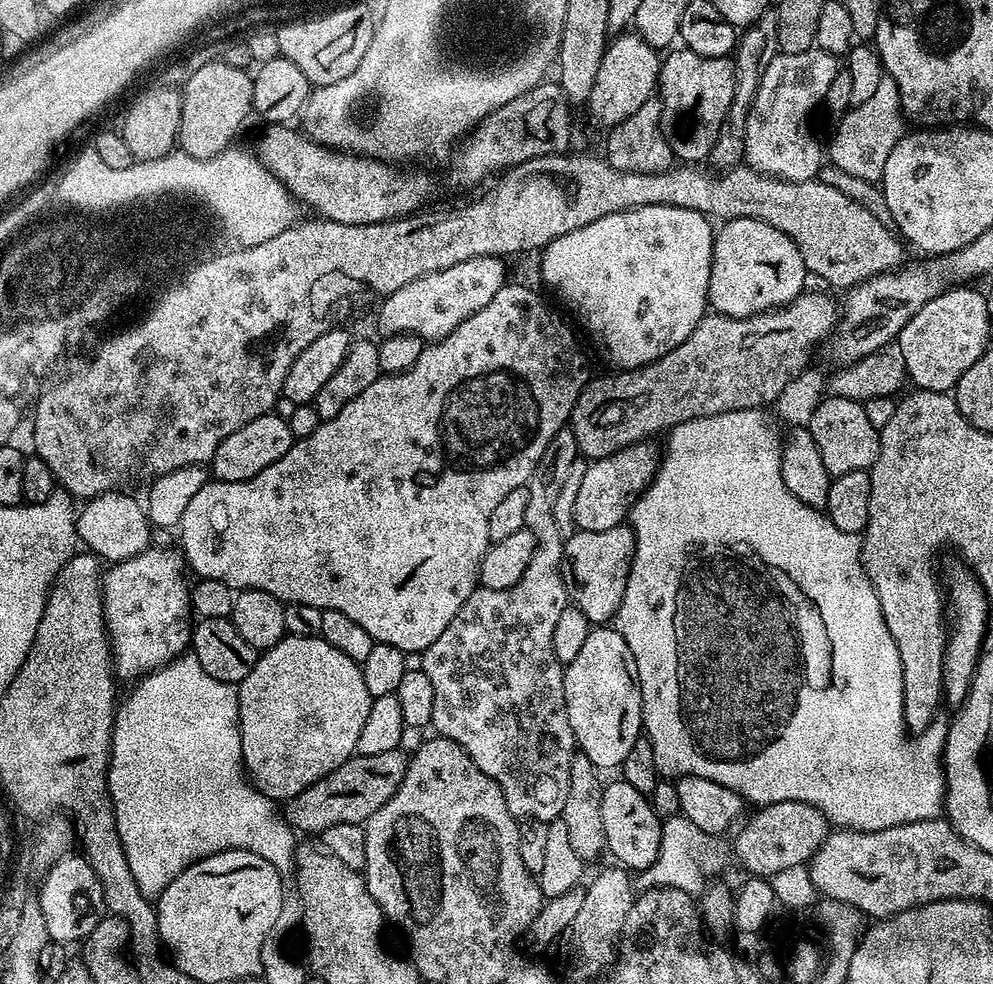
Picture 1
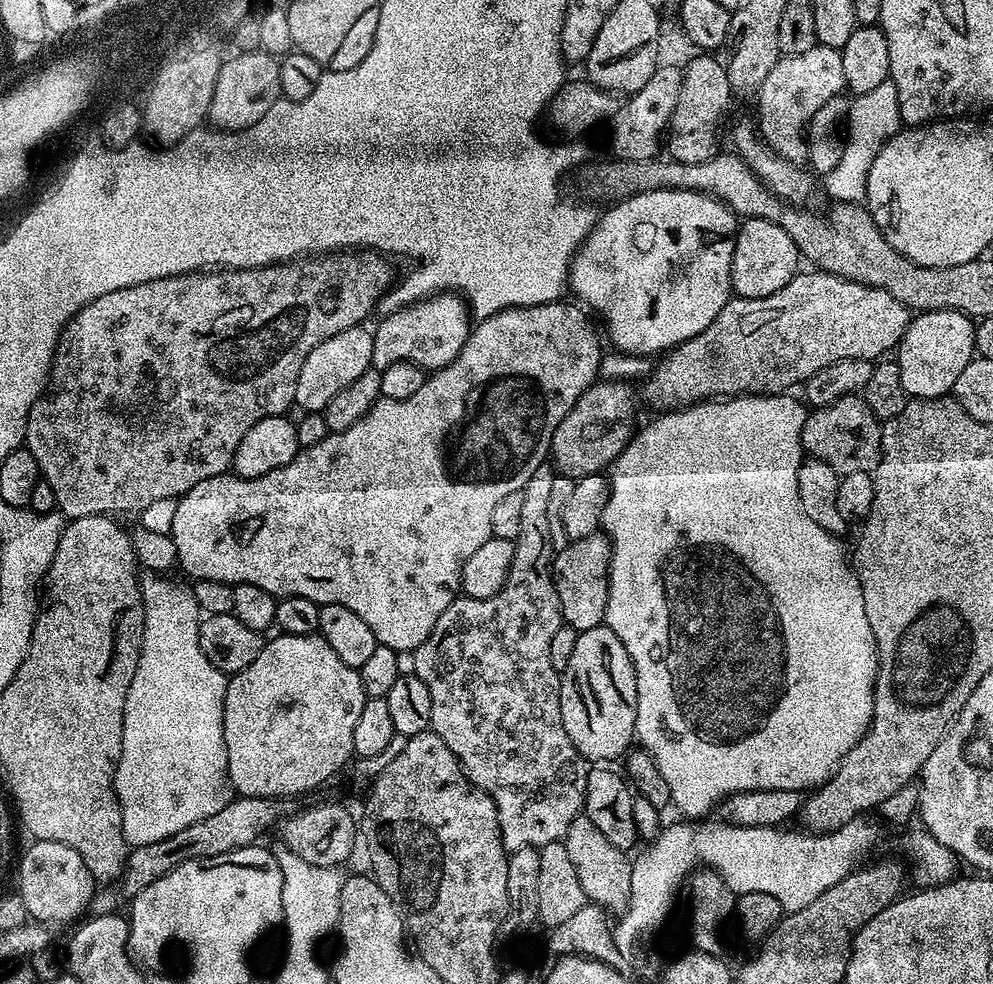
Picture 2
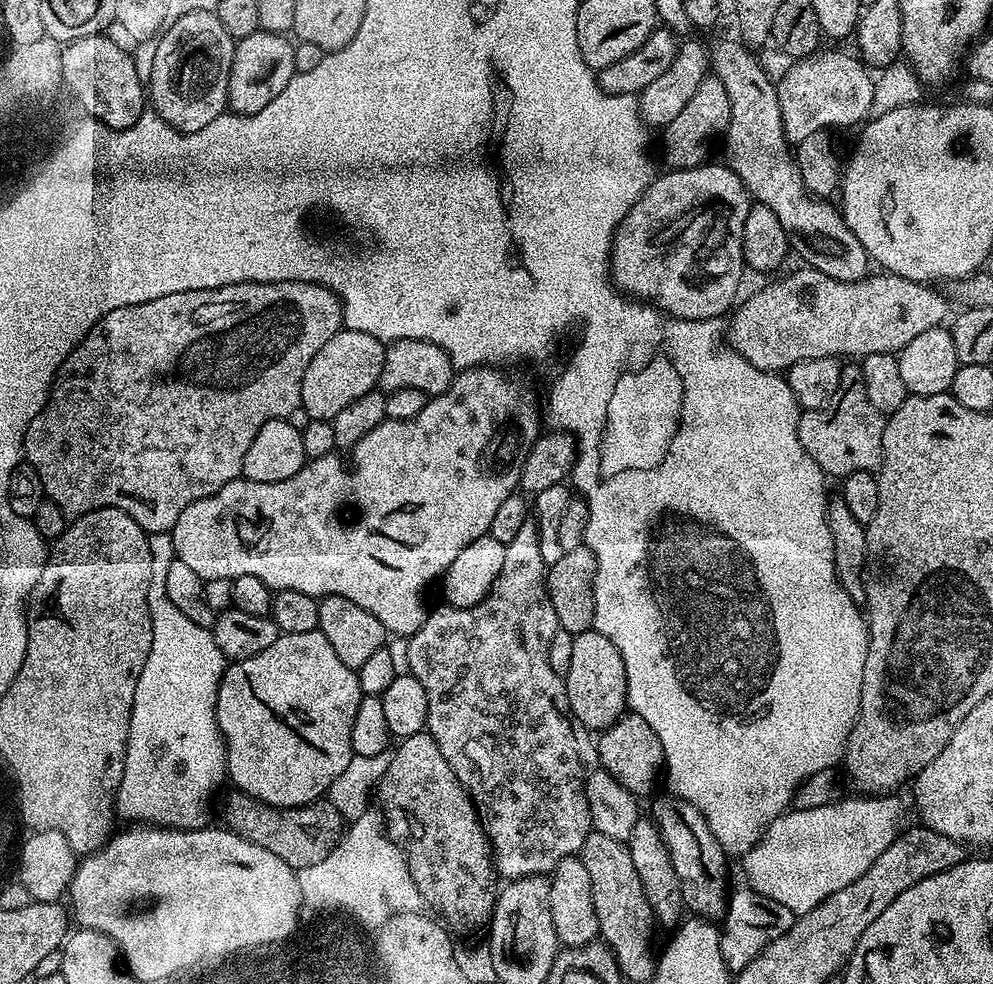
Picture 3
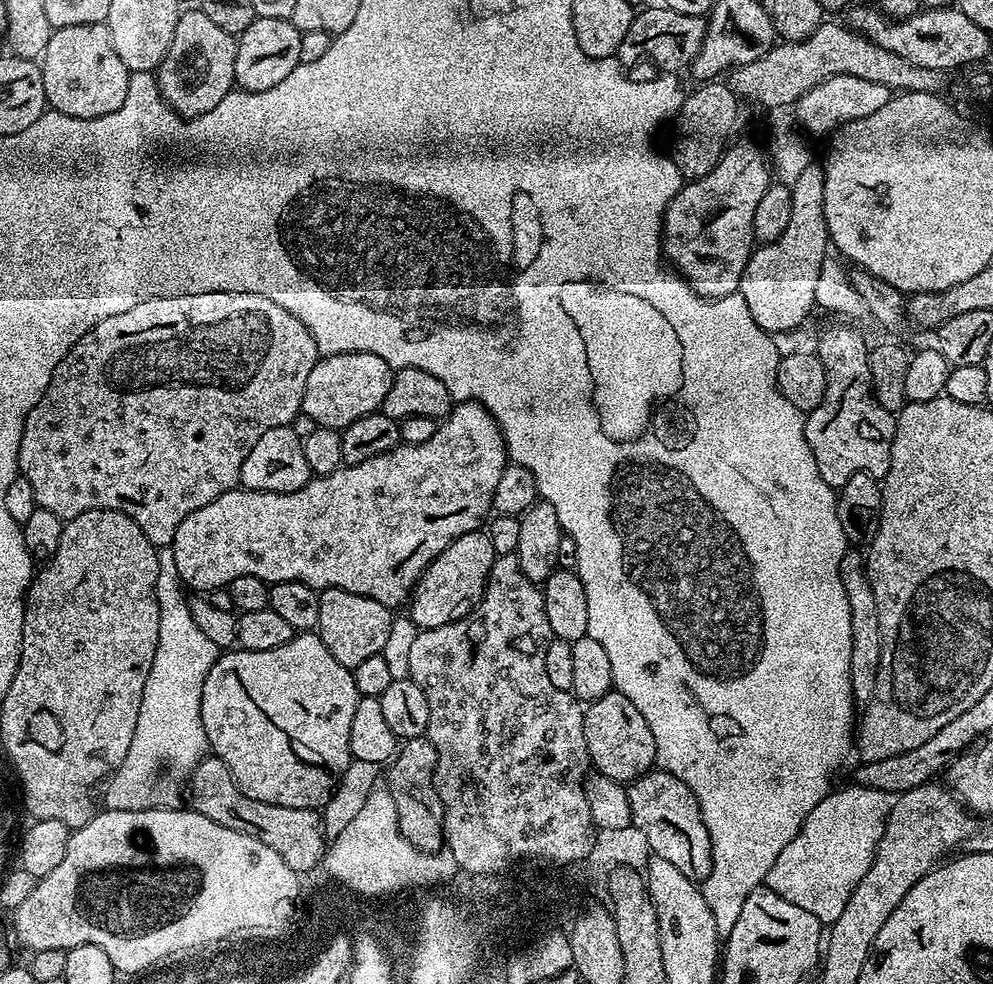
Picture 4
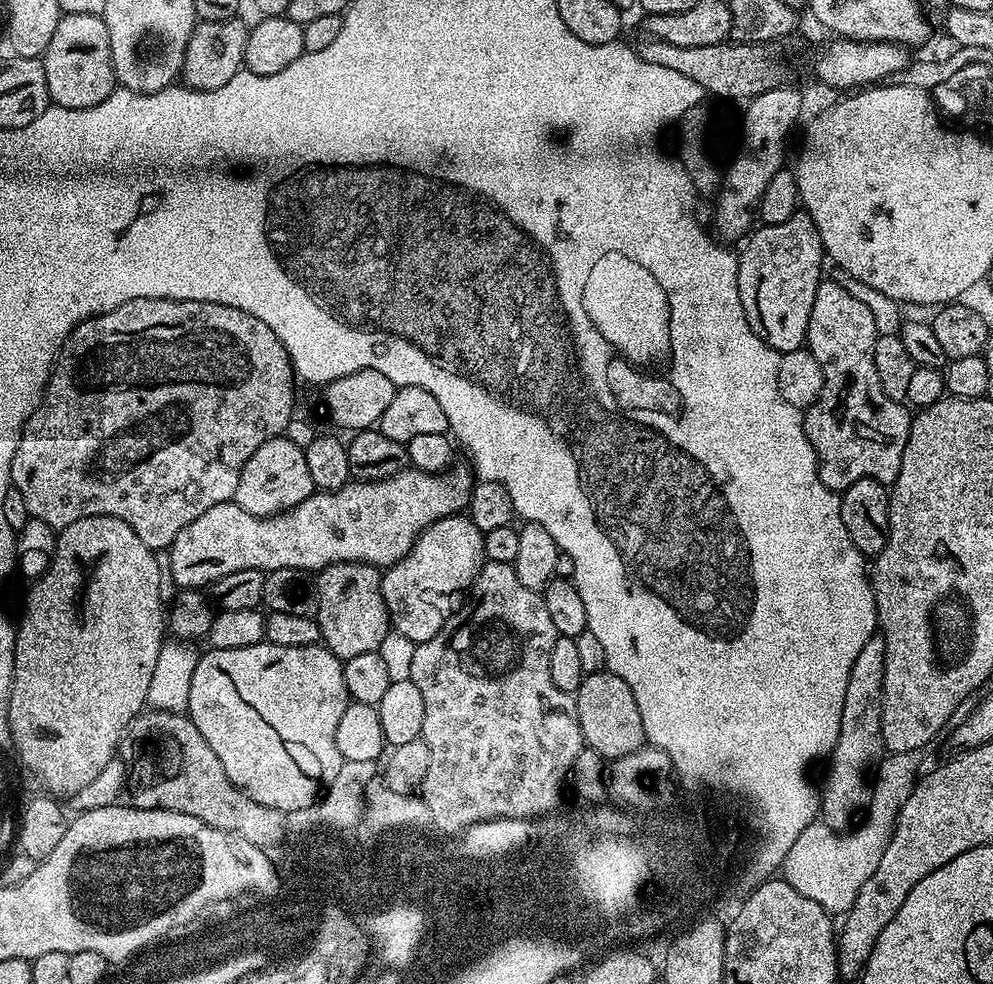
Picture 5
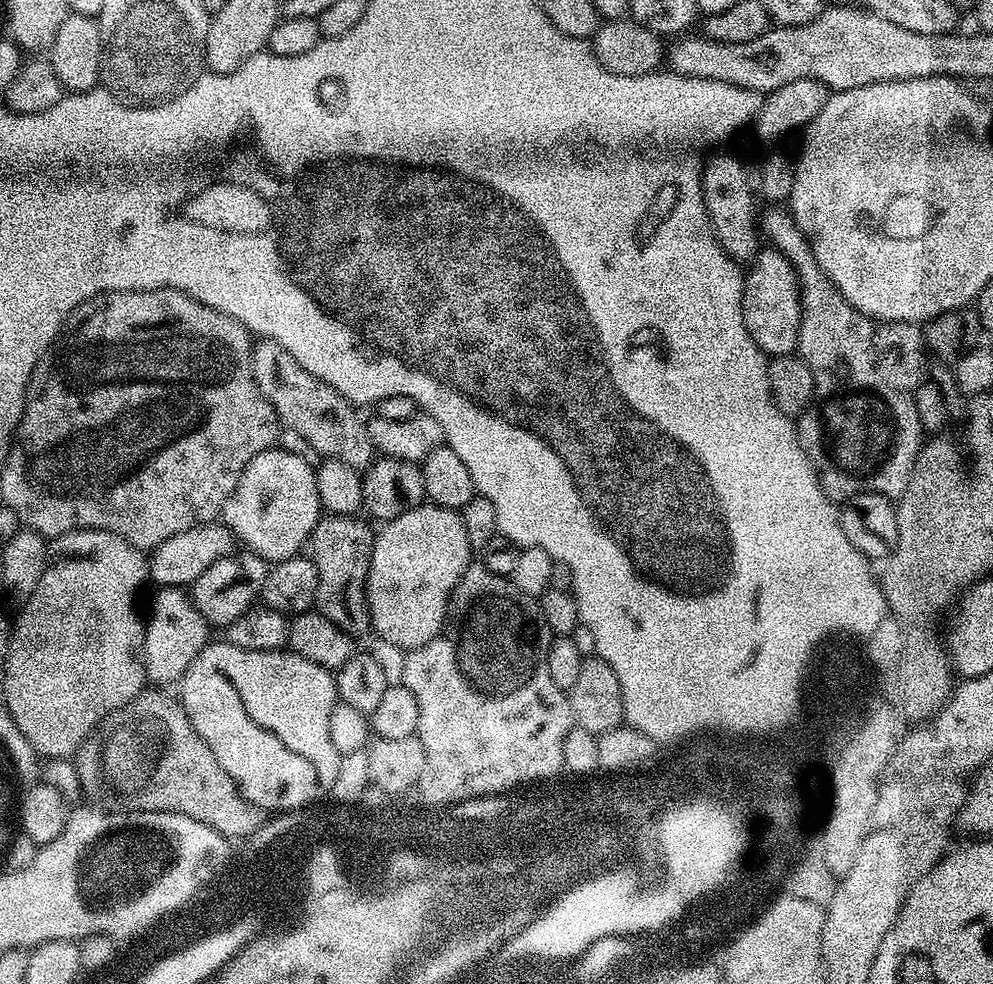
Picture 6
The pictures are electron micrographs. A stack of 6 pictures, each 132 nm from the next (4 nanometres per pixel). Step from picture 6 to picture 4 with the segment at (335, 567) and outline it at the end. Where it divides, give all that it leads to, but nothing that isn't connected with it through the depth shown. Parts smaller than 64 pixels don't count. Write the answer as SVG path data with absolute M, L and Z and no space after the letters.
M325 588L318 602L318 635L342 666L355 670L364 659L381 655L386 638L390 635L394 619L393 609L374 602L362 594L350 594L350 590Z

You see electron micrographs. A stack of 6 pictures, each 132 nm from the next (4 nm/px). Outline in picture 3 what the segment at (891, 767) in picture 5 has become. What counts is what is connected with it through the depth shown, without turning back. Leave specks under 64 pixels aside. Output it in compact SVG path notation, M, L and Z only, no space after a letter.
M856 794L853 797L853 800L841 798L841 800L834 802L830 806L818 806L814 810L792 808L787 812L783 812L764 831L764 837L749 852L744 853L742 857L744 876L748 879L745 880L747 887L752 888L758 894L766 894L766 898L774 898L774 902L782 902L782 906L786 906L786 910L790 910L795 916L805 916L810 910L814 910L814 906L826 902L826 898L830 898L832 894L838 894L838 890L850 886L850 882L858 882L858 878L862 878L862 874L866 874L866 870L870 870L870 866L874 866L874 858L878 858L878 854L882 854L882 850L886 850L886 846L890 846L896 841L896 837L902 831L902 825L900 825L899 795L885 794L883 796L870 796L867 794Z

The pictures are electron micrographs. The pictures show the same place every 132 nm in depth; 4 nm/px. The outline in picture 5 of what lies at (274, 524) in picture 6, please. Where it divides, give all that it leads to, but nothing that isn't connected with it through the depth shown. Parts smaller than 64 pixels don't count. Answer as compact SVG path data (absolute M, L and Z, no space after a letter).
M282 435L262 442L262 446L258 446L254 454L250 454L250 462L242 466L242 475L238 477L238 490L234 502L242 506L246 514L277 516L280 512L298 506L298 502L311 496L313 491L304 449Z

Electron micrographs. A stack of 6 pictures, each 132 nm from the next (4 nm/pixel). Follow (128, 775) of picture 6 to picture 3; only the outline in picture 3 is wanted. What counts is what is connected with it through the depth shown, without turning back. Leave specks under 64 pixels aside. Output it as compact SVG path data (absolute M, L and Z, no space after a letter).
M232 790L228 796L224 804L224 820L229 832L262 846L262 850L270 850L270 854L278 854L282 862L297 870L314 866L314 862L322 862L322 858L334 850L346 831L342 814L338 814L338 810L334 810L330 803L317 802L304 804L301 808L279 808L239 790Z

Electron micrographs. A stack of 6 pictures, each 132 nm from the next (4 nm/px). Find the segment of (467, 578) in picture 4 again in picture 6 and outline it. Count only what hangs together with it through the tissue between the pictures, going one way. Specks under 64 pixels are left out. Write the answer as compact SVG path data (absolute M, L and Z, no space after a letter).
M425 502L381 528L372 542L368 570L371 631L405 650L421 648L440 632L456 583L474 560L464 518L457 509Z

